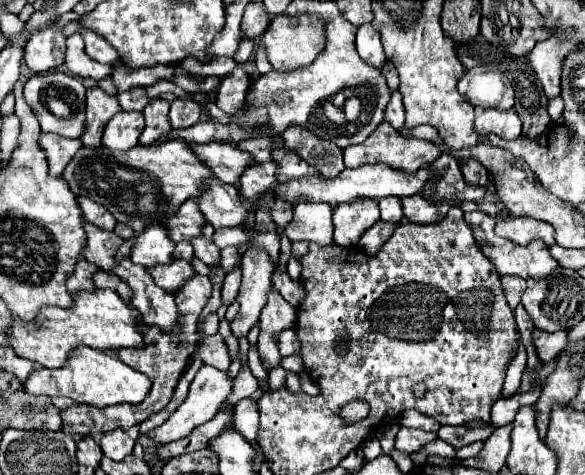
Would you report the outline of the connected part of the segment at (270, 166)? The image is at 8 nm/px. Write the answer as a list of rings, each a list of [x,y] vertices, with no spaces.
[[[264,162],[248,166],[240,176],[240,190],[242,196],[256,204],[256,198],[276,184],[276,166],[274,162]]]

